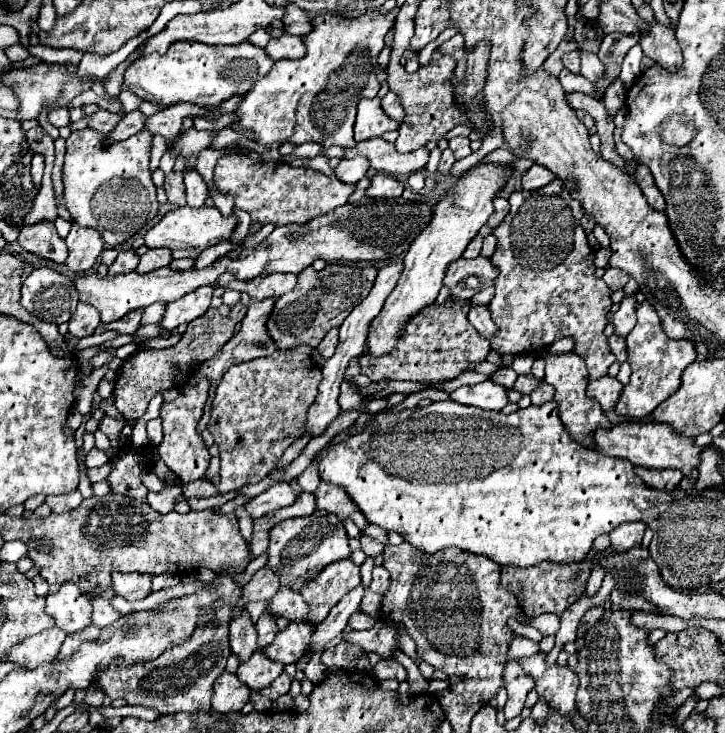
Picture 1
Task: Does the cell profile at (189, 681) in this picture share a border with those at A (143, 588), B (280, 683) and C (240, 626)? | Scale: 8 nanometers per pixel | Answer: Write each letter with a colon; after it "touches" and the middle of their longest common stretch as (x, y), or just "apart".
A: apart
B: apart
C: touches (227, 638)

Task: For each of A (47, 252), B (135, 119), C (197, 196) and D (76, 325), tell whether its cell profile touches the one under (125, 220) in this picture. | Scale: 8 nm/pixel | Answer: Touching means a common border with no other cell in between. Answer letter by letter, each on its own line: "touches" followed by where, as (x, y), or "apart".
A: apart
B: touches (120, 140)
C: apart
D: apart

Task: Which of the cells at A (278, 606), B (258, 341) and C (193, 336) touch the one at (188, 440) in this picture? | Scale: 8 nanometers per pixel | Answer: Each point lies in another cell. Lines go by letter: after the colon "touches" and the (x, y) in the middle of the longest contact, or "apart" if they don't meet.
A: apart
B: touches (199, 379)
C: touches (183, 383)

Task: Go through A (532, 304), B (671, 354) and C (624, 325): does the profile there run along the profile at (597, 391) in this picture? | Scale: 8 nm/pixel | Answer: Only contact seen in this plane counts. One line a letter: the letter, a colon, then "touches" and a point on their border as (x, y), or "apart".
A: touches (598, 378)
B: touches (618, 398)
C: apart

